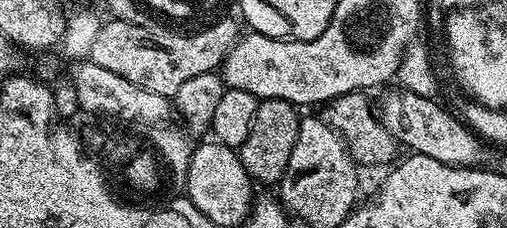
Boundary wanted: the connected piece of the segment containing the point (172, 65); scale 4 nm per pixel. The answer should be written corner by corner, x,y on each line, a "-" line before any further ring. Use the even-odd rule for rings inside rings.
112,18
101,25
90,60
130,80
130,84
146,88
146,92
158,92
158,96
172,100
186,80
194,80
194,76
202,76
202,72
213,72
223,67
224,57
232,50
237,37
236,26
228,18
197,34
171,34
159,28
147,30
138,28
138,24
126,24
126,20

